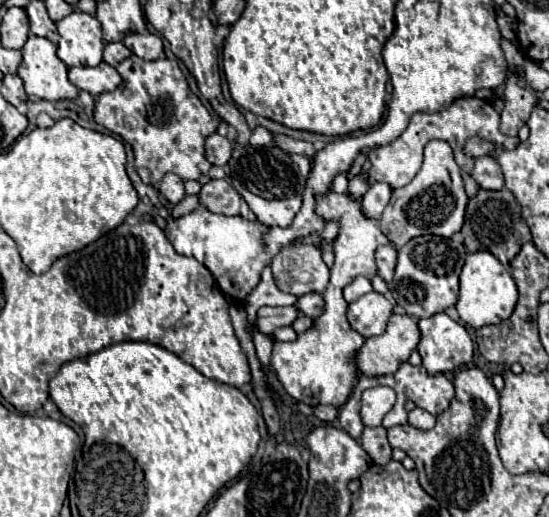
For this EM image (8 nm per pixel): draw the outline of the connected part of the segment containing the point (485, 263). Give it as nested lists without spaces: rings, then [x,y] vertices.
[[[476,251],[466,257],[466,263],[460,273],[460,293],[456,303],[456,311],[462,323],[472,325],[476,329],[500,323],[512,315],[516,301],[518,291],[512,275],[504,269],[504,265],[498,259],[494,259],[494,255],[490,255],[490,251]]]

